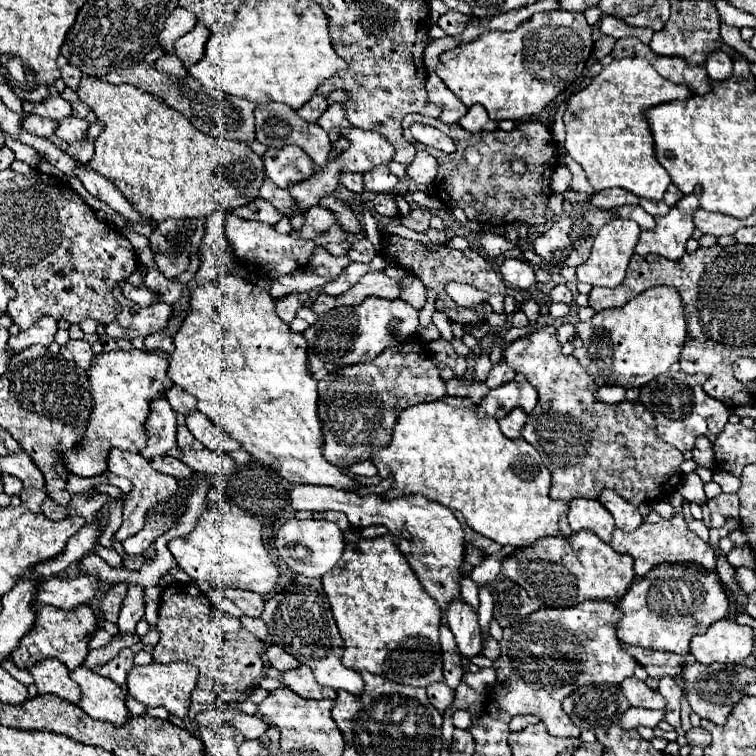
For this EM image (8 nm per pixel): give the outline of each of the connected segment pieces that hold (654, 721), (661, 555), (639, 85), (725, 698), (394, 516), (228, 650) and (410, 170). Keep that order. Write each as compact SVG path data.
M629 708L616 723L622 729L636 729L640 725L656 727L666 715L666 709L649 710L644 708Z
M676 513L672 519L668 521L658 521L654 525L650 523L642 523L636 531L626 533L616 529L612 533L612 541L610 547L618 553L628 553L634 559L634 571L638 577L644 577L652 567L660 565L660 563L696 563L702 565L708 571L716 571L716 559L714 559L714 551L710 549L708 543L704 543L700 537L696 537L684 523L682 513Z
M614 59L586 89L570 99L564 113L566 151L584 167L586 177L596 191L620 187L636 197L662 201L666 187L670 185L670 175L656 159L654 139L644 111L650 105L682 101L692 95L690 87L658 75L646 59Z
M694 661L684 667L680 677L684 679L682 693L688 699L692 711L702 719L710 719L716 725L724 725L728 713L732 711L732 705L736 705L736 701L742 699L742 687L744 687L742 665L720 665L720 663L702 665Z
M296 485L290 493L290 505L300 511L342 511L352 527L384 525L402 543L402 553L408 559L412 571L420 579L424 591L434 597L440 609L446 609L456 597L460 597L462 563L464 563L464 531L454 513L438 501L424 499L420 495L404 495L400 499L382 499L380 495L360 497L354 491L344 491L326 485Z
M172 583L162 591L158 609L158 633L160 641L152 651L156 663L188 661L198 667L198 687L214 691L224 703L242 703L248 693L258 685L260 675L266 671L262 661L264 643L252 633L240 629L236 633L224 633L212 623L212 601L194 583Z
M418 151L414 161L406 167L406 173L410 179L414 179L420 185L428 185L434 181L436 173L438 173L438 165L436 159L428 153L428 151Z

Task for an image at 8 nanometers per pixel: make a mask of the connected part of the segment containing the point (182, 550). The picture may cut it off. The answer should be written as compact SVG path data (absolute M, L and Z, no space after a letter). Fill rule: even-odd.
M224 501L206 507L198 517L196 527L188 535L172 539L168 549L180 569L194 581L206 581L212 587L236 587L268 597L280 579L276 565L262 545L262 523L258 517Z

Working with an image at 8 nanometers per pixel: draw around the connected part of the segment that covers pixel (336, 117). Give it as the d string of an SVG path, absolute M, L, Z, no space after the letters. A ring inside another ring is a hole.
M330 105L330 107L324 111L324 115L320 115L318 123L322 125L324 131L332 131L332 129L334 129L334 131L338 131L338 133L342 133L342 131L348 129L348 127L352 127L352 125L348 123L348 119L346 119L344 105Z

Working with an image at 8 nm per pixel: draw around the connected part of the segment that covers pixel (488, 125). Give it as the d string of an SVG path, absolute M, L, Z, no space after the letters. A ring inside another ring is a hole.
M474 105L468 109L468 113L458 121L458 125L470 133L478 133L478 131L496 131L498 123L492 121L486 113L486 109L482 105Z

